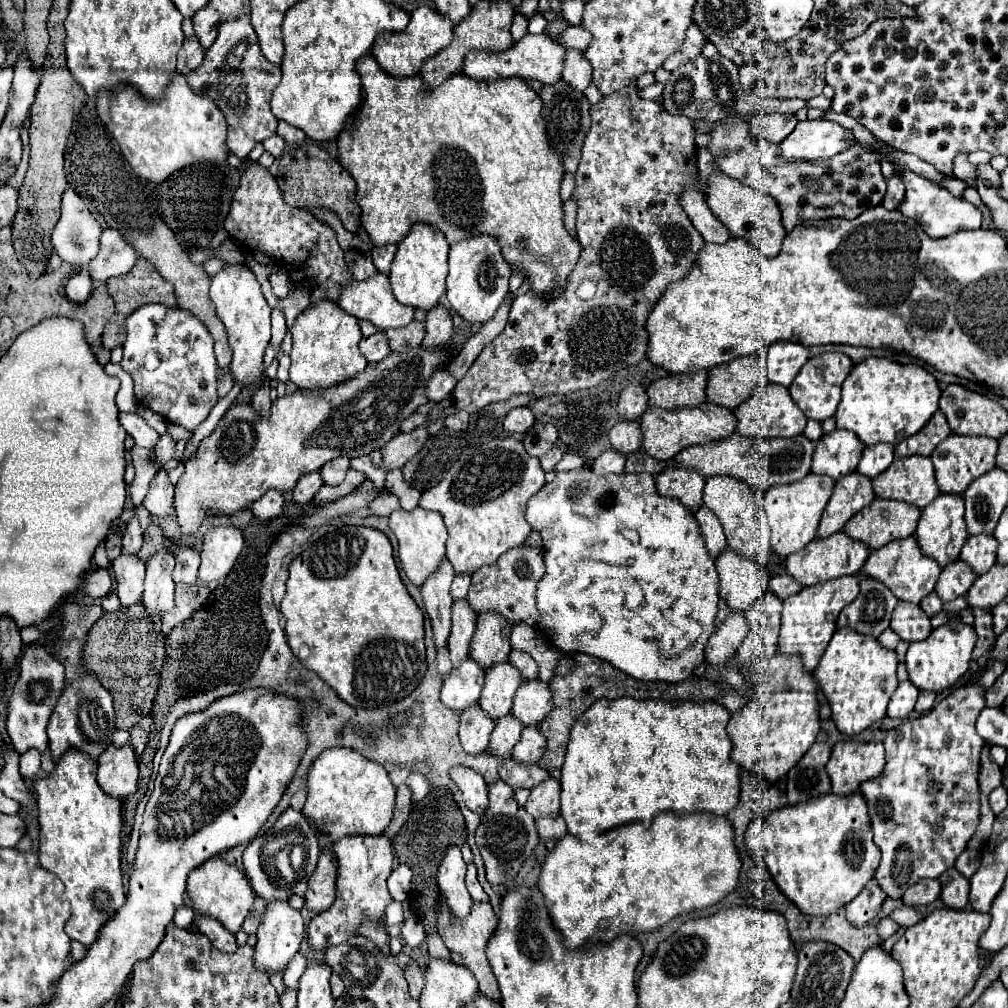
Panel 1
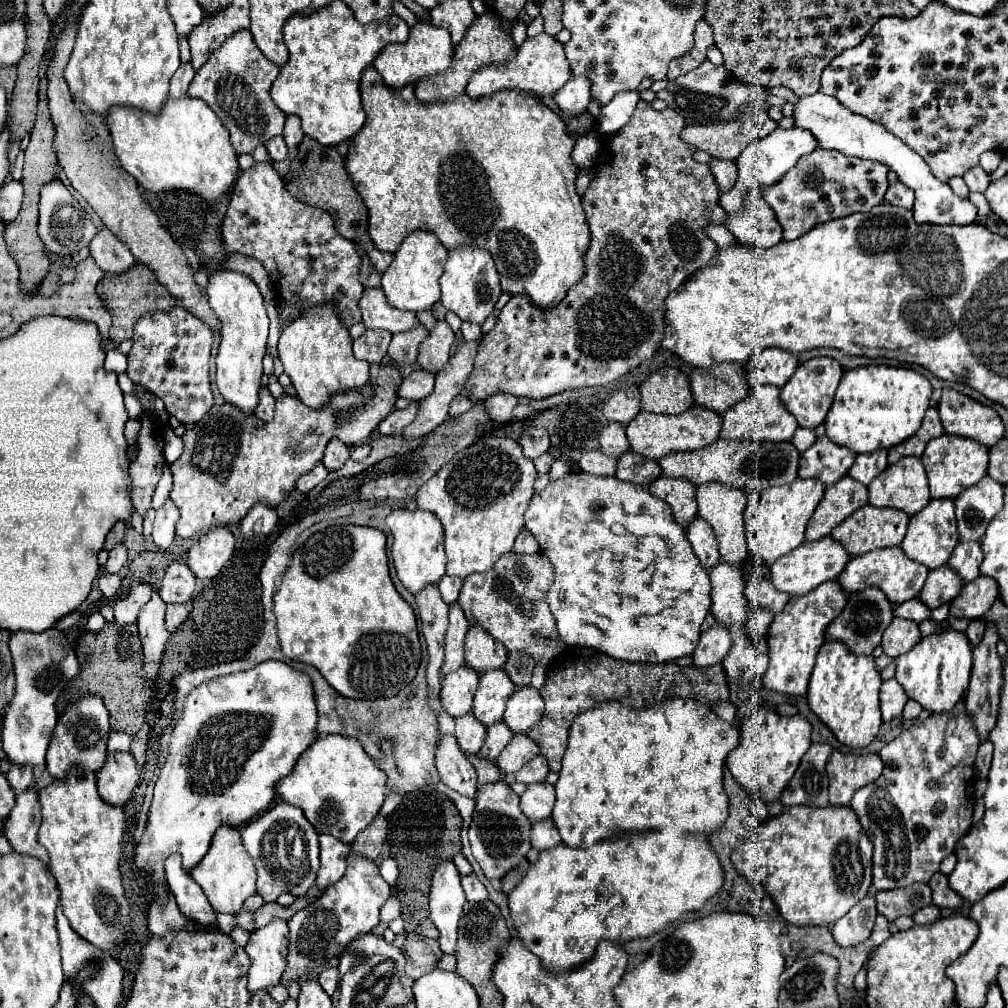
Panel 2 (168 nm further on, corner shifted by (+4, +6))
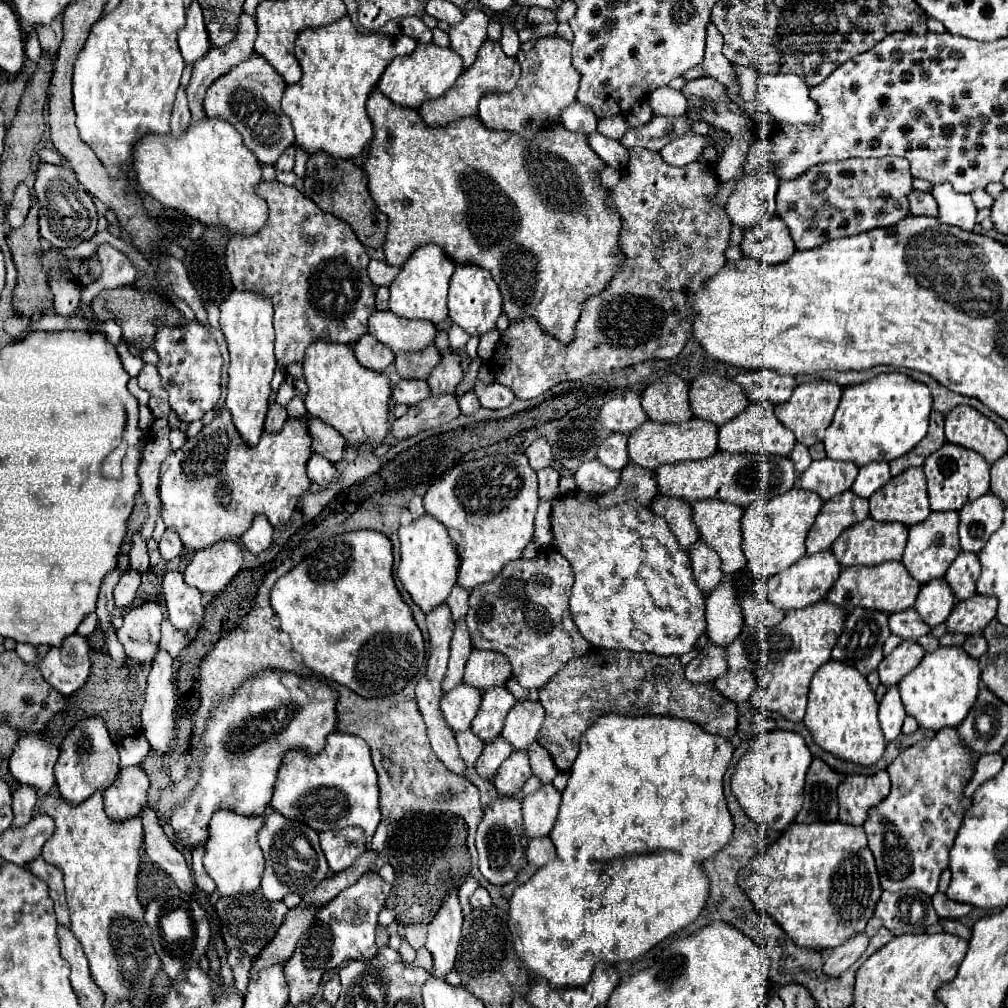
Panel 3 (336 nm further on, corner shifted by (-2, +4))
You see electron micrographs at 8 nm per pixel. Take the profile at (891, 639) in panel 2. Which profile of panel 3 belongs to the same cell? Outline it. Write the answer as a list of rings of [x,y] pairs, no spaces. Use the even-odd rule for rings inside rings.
[[[902,642],[898,648],[892,650],[892,654],[888,654],[880,666],[878,666],[878,674],[880,674],[880,682],[884,686],[892,686],[898,684],[912,668],[916,668],[920,664],[920,660],[924,658],[924,650],[920,644],[916,642]]]

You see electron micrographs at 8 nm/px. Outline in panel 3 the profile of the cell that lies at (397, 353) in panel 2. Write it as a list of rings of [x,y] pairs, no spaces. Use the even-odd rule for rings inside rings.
[[[432,344],[432,348],[424,348],[424,352],[408,352],[404,356],[396,356],[396,372],[402,378],[422,378],[428,380],[432,368],[440,362],[440,352]]]

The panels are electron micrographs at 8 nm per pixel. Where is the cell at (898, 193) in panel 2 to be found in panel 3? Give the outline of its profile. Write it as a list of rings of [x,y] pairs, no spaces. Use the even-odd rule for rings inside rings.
[[[914,190],[912,196],[910,196],[910,214],[912,216],[932,216],[932,218],[936,218],[938,204],[936,204],[934,196]]]

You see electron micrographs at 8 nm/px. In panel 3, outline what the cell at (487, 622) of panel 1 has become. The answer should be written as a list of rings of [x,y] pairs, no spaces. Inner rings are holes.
[[[474,648],[466,664],[464,682],[478,690],[488,690],[494,686],[506,686],[510,676],[512,676],[512,666],[508,658],[504,658],[498,652]]]

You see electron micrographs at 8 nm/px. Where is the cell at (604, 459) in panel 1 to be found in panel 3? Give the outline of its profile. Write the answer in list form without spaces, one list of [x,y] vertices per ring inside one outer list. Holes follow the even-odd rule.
[[[588,460],[578,466],[578,470],[574,472],[574,480],[576,480],[578,490],[604,494],[618,484],[620,474],[604,468],[598,460]]]

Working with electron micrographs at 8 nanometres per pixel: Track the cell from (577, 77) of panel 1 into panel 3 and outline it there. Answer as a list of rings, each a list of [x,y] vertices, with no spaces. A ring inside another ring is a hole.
[[[572,102],[562,116],[562,126],[570,132],[580,132],[580,134],[594,134],[598,128],[598,118],[590,108],[584,108],[580,102]]]

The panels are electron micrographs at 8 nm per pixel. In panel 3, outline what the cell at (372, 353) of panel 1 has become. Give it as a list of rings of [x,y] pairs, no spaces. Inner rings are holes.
[[[364,334],[356,346],[354,346],[354,354],[356,354],[356,360],[368,368],[368,370],[374,370],[374,372],[384,372],[392,362],[394,362],[394,356],[392,352],[388,352],[388,348],[384,348],[384,344],[380,344],[374,336],[370,334]]]

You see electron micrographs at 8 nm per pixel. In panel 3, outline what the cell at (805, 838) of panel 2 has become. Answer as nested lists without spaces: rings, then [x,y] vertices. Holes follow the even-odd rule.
[[[840,822],[790,824],[774,844],[770,844],[762,854],[756,854],[738,872],[738,886],[752,900],[756,910],[774,920],[794,940],[796,946],[816,952],[834,950],[848,938],[862,934],[882,894],[864,828]]]

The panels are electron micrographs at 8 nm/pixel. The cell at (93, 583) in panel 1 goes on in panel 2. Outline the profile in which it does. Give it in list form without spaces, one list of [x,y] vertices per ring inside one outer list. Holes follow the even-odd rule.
[[[104,572],[98,576],[98,588],[102,590],[102,594],[106,598],[112,598],[122,590],[122,578],[118,574],[106,574]]]

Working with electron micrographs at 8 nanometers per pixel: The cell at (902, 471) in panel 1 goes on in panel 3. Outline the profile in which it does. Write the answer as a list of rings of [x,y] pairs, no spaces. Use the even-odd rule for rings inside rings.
[[[908,468],[870,496],[870,516],[878,522],[914,526],[926,520],[930,512],[922,468]]]

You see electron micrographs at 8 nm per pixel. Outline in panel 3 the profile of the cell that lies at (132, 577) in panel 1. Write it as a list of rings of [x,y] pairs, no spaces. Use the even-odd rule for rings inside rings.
[[[146,602],[124,616],[124,626],[116,630],[116,636],[132,662],[136,664],[154,662],[160,642],[162,620],[164,616],[156,602]]]

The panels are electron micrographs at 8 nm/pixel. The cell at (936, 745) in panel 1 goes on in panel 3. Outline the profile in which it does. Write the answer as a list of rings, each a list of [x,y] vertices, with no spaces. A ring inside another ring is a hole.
[[[944,728],[934,738],[924,738],[900,752],[888,772],[892,782],[888,800],[872,808],[868,824],[864,824],[882,890],[914,888],[932,896],[940,874],[948,868],[950,850],[960,830],[962,814],[968,808],[968,798],[962,798],[962,790],[974,776],[972,752],[960,748],[954,728]]]

